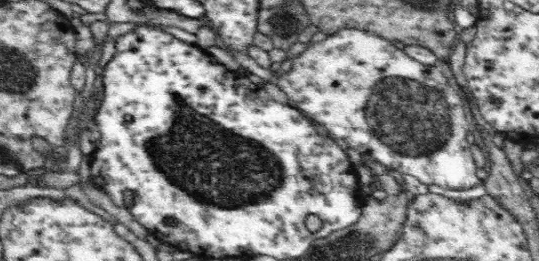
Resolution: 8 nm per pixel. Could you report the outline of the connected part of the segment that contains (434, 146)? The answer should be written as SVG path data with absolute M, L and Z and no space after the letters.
M341 28L293 57L288 73L274 78L287 95L287 104L297 108L344 148L353 148L385 167L413 175L425 185L451 189L481 186L476 163L467 141L468 123L463 101L449 85L439 65L423 65L397 49L391 41L361 28Z

